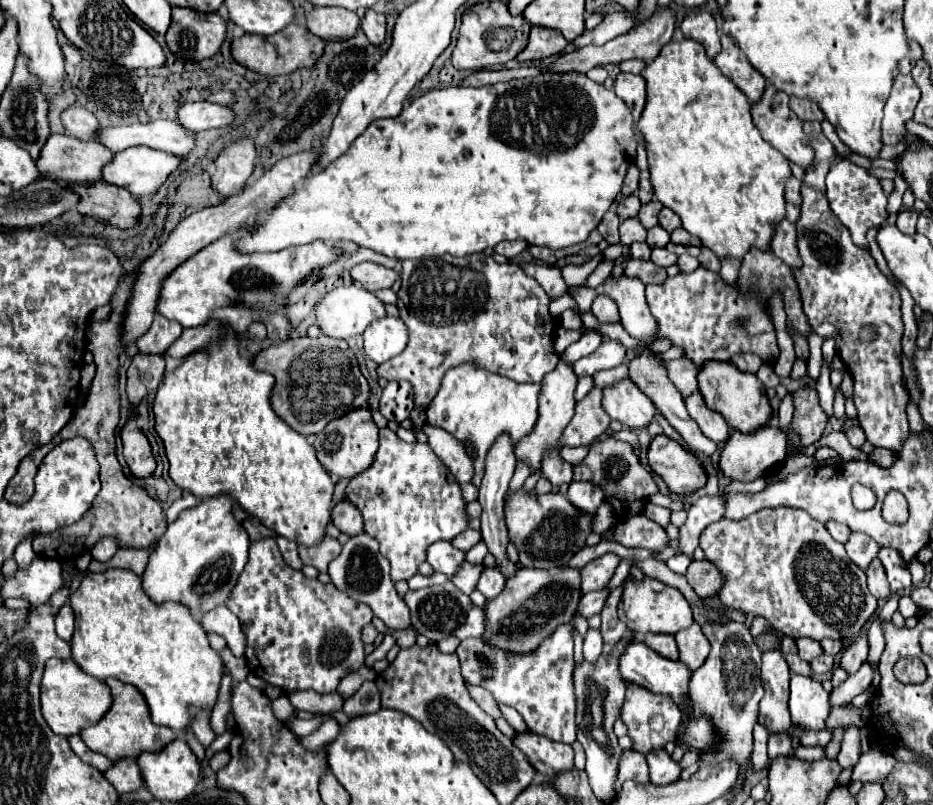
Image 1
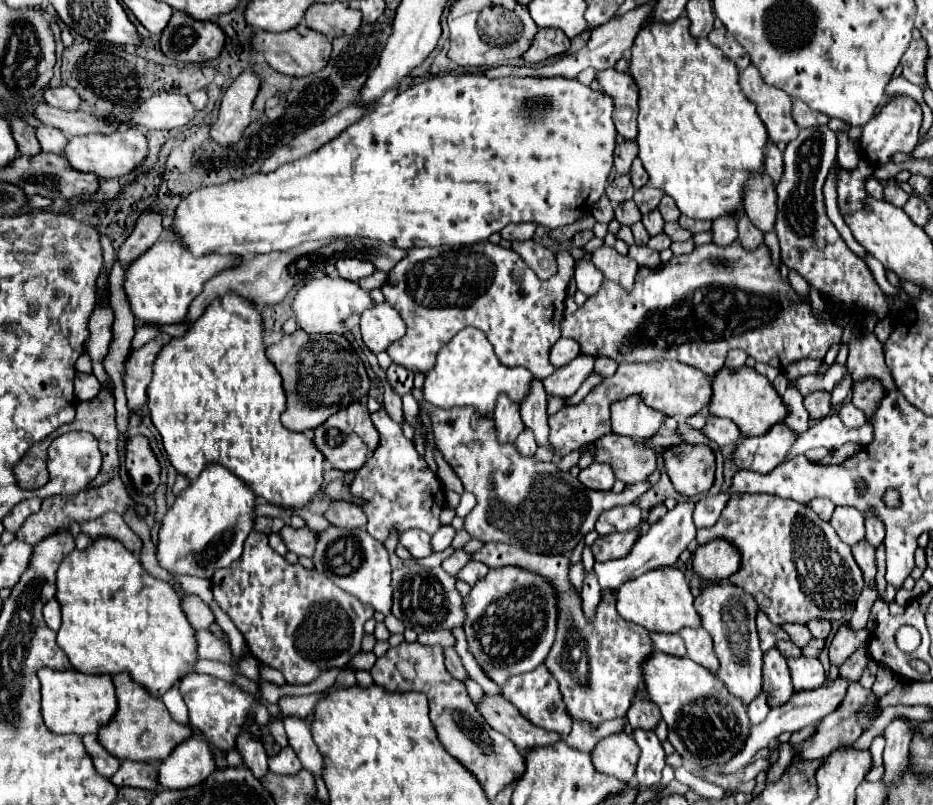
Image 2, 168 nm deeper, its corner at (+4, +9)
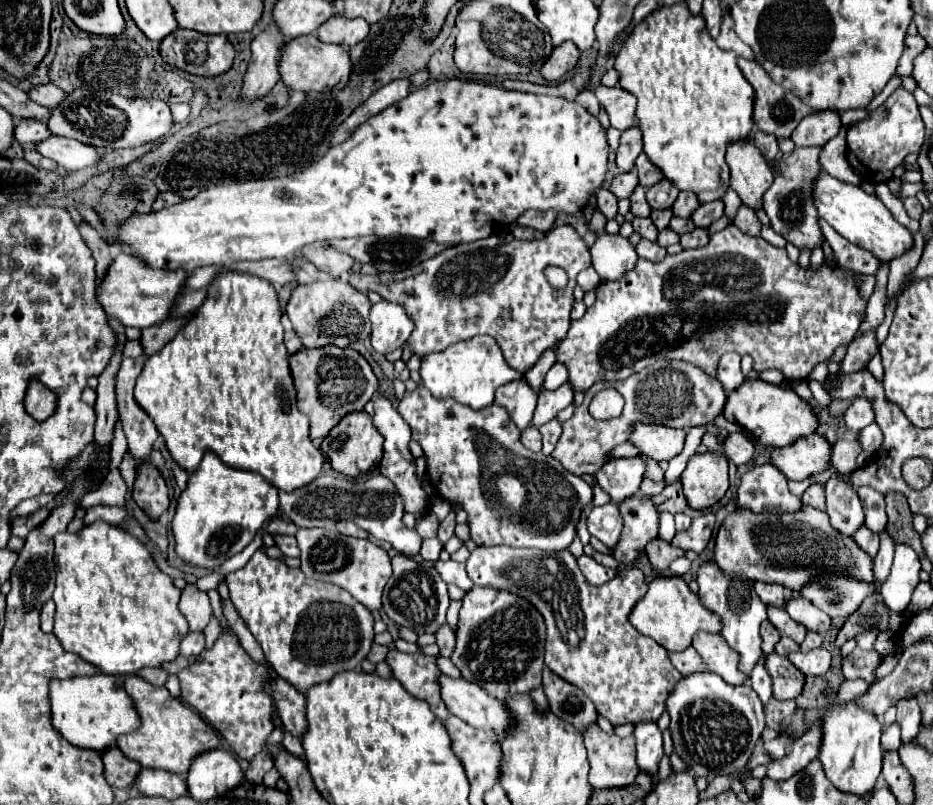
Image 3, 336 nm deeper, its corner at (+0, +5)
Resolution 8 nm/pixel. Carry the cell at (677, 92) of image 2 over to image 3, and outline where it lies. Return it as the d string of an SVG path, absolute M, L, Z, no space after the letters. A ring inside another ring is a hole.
M680 2L658 8L636 24L616 54L614 68L620 76L620 88L628 90L638 100L636 118L644 132L644 154L652 164L656 164L676 188L696 192L702 204L720 200L730 186L730 170L724 162L724 152L730 142L750 138L754 124L754 90L744 80L736 64L736 54L718 48L716 40L708 36L704 28L704 18L700 14L694 16L688 6Z

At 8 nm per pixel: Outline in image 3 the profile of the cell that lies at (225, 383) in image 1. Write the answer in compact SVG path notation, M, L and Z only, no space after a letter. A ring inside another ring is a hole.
M224 270L220 272L220 276L216 276L216 280L212 280L212 286L208 288L206 300L202 302L202 306L198 306L192 314L192 318L180 328L180 332L154 356L150 356L144 364L144 370L138 376L136 388L134 388L134 400L140 404L140 408L152 418L152 422L156 424L158 432L164 436L166 446L172 454L172 458L188 472L196 470L200 460L202 460L202 452L204 450L212 450L220 456L220 460L232 468L240 468L240 470L250 470L250 472L258 472L262 474L272 486L292 492L308 482L312 482L324 464L324 456L318 448L314 448L312 440L310 440L310 432L308 432L308 418L296 408L296 388L292 382L292 374L288 368L288 350L284 346L284 328L282 328L282 308L280 308L280 300L278 294L274 290L274 286L258 276L250 276L250 274L240 274L234 270Z

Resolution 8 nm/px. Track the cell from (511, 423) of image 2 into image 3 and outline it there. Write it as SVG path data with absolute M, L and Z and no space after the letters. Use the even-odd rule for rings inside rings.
M522 376L520 380L514 380L512 384L504 384L504 388L498 388L494 402L504 406L510 418L514 420L514 424L520 430L524 430L526 426L530 426L530 420L536 408L536 398L538 394L532 392L532 388Z

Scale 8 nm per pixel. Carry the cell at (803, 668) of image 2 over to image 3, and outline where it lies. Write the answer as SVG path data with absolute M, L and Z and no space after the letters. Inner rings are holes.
M812 648L808 654L794 652L788 654L788 660L806 676L822 676L830 668L830 652L826 648Z

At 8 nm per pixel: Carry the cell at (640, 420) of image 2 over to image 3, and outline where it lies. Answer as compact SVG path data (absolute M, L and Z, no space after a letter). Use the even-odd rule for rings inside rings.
M636 424L630 442L636 444L644 456L660 462L672 460L684 448L686 430L672 430L656 424Z

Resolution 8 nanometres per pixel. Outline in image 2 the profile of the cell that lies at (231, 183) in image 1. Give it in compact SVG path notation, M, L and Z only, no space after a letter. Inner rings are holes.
M252 70L242 72L224 92L220 116L210 128L210 138L220 146L230 146L240 142L244 128L252 122L252 102L260 88L260 80Z

